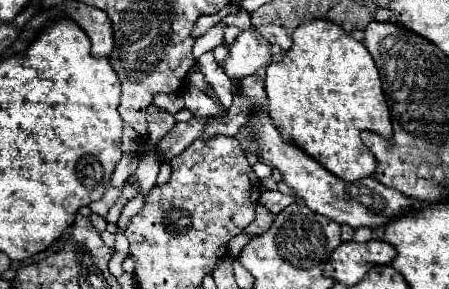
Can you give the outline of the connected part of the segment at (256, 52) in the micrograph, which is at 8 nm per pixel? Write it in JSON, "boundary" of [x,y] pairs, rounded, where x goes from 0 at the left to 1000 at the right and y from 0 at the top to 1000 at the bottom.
{"boundary":[[[570,97],[539,104],[526,138],[512,152],[512,180],[499,215],[499,249],[517,277],[548,270],[570,256],[579,235],[601,228],[606,215],[606,159],[584,138]]]}

